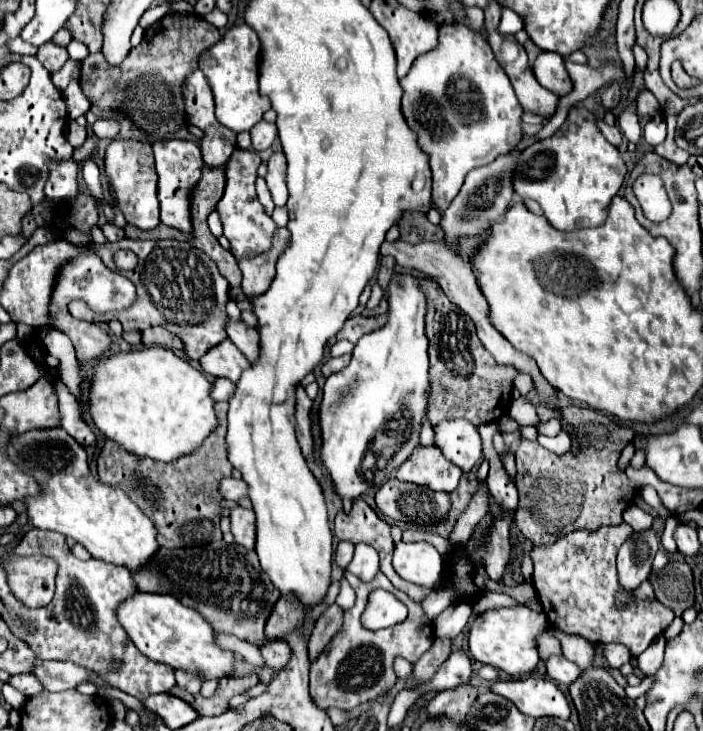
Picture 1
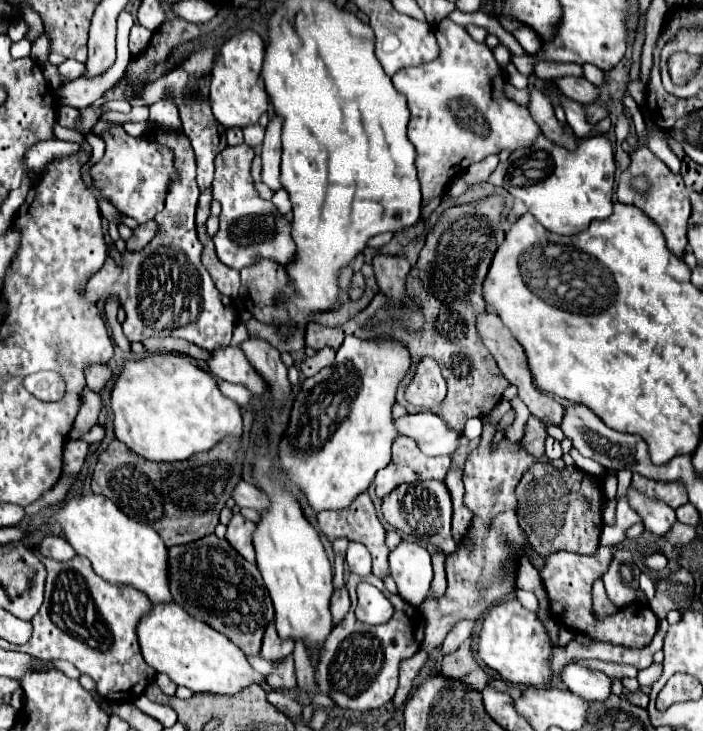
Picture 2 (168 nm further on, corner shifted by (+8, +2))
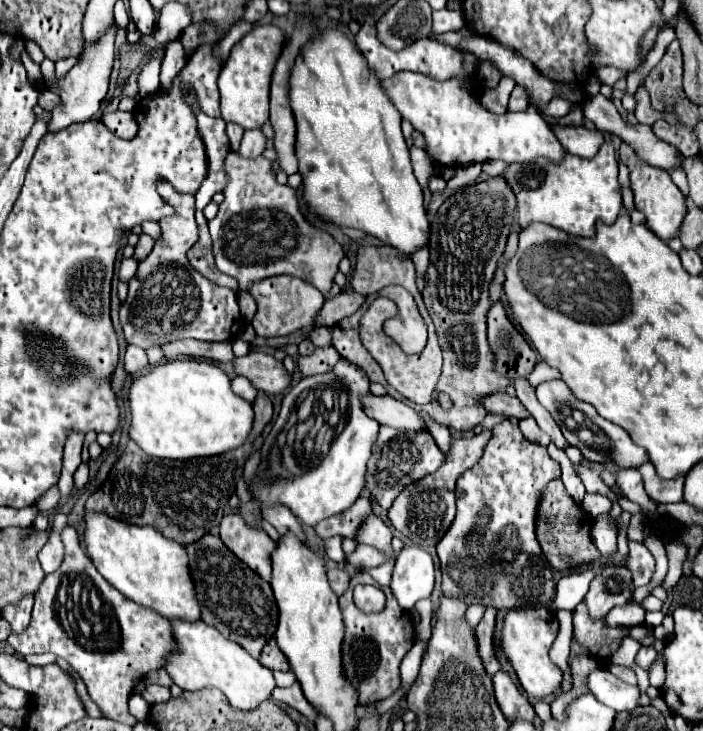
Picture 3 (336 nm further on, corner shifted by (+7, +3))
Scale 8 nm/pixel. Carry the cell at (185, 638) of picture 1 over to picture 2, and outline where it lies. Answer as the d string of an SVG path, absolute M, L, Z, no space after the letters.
M157 603L139 621L137 639L147 665L157 673L167 673L177 685L189 687L191 691L227 693L235 695L243 687L263 683L263 675L251 669L245 653L231 643L223 633L215 631L207 623L187 615L177 603Z

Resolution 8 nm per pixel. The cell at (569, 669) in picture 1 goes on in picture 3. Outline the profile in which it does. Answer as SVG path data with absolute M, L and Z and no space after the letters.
M596 670L588 678L590 692L606 706L614 708L616 712L622 710L634 710L640 700L640 690L638 686L630 686L622 680L618 680L612 672L608 670Z

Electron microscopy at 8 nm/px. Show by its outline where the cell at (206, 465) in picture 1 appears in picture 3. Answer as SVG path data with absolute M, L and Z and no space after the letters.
M258 392L254 400L254 430L244 444L234 452L226 452L224 456L214 458L198 458L198 460L158 460L144 454L136 442L130 440L128 450L112 468L104 486L94 492L86 500L86 512L104 512L110 518L122 520L126 524L136 526L152 526L162 532L166 538L186 546L200 540L212 526L218 526L226 508L226 492L228 498L236 490L236 480L244 466L244 456L250 452L256 434L264 430L264 426L272 420L272 402L264 392Z

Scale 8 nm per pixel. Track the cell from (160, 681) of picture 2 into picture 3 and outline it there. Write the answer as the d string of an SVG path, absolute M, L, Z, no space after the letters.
M146 686L142 692L142 698L148 704L156 704L156 702L166 702L170 700L170 690L164 686Z

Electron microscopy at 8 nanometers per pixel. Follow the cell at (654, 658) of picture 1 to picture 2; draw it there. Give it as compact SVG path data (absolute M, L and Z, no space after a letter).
M653 663L648 668L639 671L639 685L653 685L662 674L662 665Z

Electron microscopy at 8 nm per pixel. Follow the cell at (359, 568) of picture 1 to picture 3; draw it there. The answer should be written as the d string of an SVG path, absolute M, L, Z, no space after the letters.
M358 544L356 552L348 556L348 562L354 566L354 568L360 568L360 566L366 566L366 568L372 568L372 566L380 566L384 564L388 558L384 552L376 550L374 546L366 546L366 544Z

